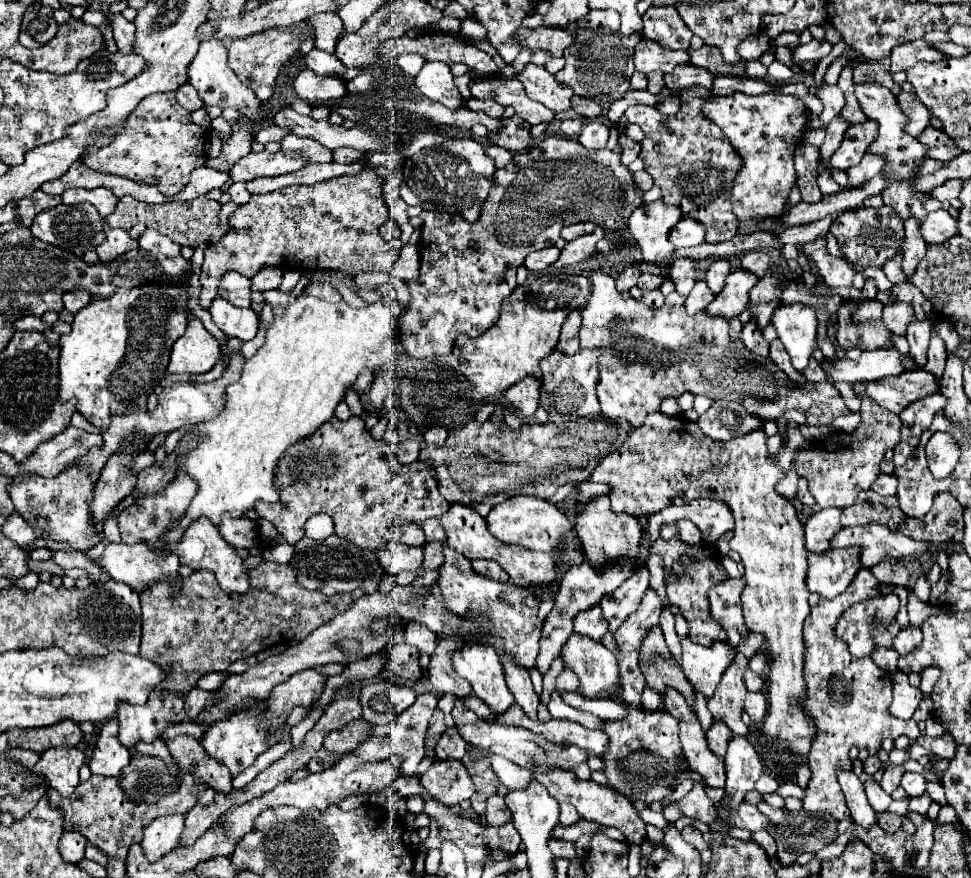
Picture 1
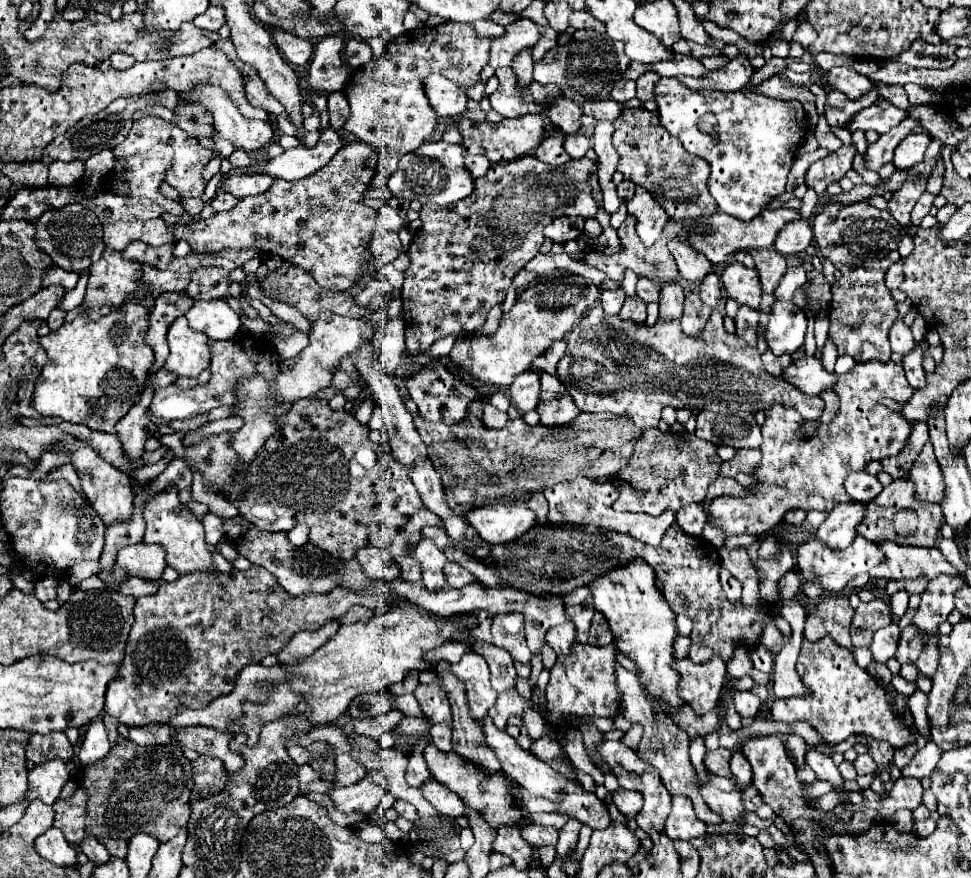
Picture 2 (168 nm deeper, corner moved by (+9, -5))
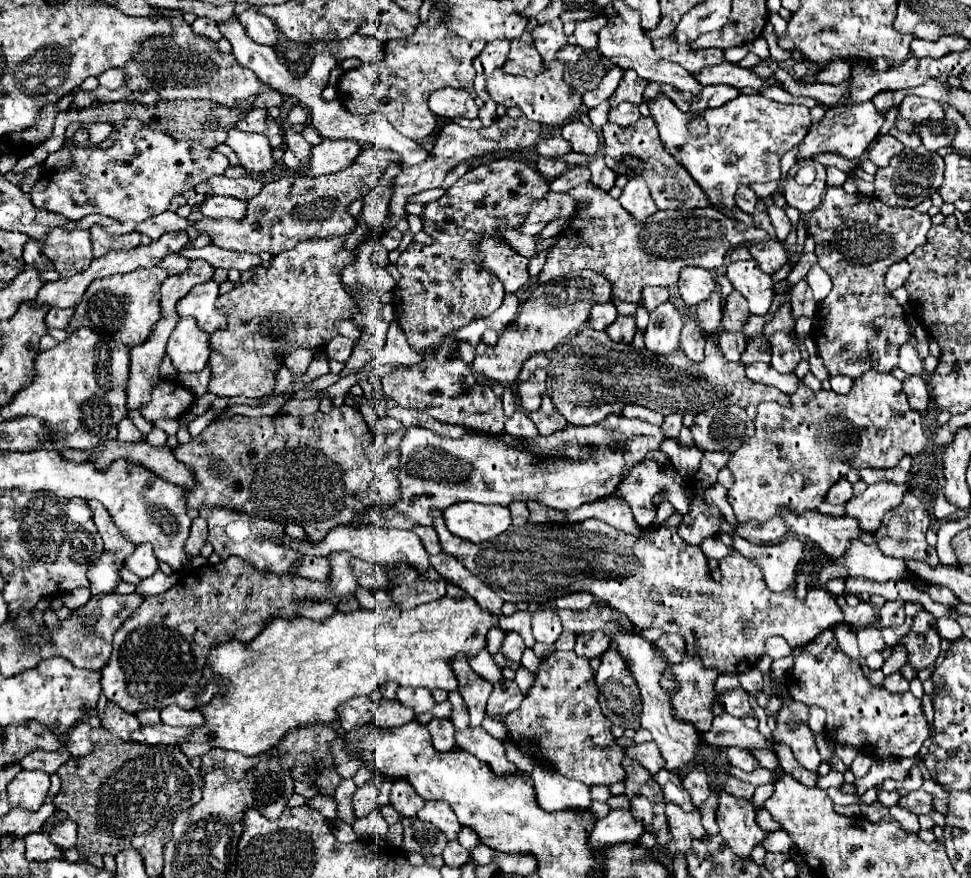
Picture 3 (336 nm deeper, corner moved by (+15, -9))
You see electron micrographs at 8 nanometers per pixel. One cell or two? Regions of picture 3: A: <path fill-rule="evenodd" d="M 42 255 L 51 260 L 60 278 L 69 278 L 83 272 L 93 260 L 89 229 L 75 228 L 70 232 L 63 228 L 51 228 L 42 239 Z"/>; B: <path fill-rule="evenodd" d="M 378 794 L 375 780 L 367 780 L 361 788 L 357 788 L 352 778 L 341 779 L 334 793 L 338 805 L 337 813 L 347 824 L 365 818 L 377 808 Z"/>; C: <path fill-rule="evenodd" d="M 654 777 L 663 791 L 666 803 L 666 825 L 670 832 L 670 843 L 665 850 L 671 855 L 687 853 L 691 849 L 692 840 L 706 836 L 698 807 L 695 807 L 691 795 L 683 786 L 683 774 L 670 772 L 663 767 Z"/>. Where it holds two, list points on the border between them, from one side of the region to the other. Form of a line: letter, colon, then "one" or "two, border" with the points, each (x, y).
A: one
B: two, border (357, 788), (351, 796), (351, 811), (356, 818)
C: two, border (666, 803), (668, 801), (675, 803), (687, 812), (697, 811)

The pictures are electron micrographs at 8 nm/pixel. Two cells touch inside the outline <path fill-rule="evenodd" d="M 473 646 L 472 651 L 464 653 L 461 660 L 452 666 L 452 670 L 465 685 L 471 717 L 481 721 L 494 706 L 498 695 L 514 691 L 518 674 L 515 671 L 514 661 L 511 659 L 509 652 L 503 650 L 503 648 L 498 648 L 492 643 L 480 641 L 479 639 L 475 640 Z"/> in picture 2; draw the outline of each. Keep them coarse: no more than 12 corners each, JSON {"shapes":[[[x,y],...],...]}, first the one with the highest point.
{"shapes":[[[479,639],[471,650],[487,662],[498,695],[514,691],[509,652]],[[469,651],[452,666],[471,717],[485,718],[498,693],[487,662]]]}

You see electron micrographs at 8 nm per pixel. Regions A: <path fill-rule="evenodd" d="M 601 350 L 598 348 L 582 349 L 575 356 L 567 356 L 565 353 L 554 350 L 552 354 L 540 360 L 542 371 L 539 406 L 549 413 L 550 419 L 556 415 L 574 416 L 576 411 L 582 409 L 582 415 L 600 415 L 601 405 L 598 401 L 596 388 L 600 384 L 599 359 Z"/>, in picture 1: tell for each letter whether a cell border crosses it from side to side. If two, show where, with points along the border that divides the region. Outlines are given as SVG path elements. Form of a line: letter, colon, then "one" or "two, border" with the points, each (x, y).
A: one

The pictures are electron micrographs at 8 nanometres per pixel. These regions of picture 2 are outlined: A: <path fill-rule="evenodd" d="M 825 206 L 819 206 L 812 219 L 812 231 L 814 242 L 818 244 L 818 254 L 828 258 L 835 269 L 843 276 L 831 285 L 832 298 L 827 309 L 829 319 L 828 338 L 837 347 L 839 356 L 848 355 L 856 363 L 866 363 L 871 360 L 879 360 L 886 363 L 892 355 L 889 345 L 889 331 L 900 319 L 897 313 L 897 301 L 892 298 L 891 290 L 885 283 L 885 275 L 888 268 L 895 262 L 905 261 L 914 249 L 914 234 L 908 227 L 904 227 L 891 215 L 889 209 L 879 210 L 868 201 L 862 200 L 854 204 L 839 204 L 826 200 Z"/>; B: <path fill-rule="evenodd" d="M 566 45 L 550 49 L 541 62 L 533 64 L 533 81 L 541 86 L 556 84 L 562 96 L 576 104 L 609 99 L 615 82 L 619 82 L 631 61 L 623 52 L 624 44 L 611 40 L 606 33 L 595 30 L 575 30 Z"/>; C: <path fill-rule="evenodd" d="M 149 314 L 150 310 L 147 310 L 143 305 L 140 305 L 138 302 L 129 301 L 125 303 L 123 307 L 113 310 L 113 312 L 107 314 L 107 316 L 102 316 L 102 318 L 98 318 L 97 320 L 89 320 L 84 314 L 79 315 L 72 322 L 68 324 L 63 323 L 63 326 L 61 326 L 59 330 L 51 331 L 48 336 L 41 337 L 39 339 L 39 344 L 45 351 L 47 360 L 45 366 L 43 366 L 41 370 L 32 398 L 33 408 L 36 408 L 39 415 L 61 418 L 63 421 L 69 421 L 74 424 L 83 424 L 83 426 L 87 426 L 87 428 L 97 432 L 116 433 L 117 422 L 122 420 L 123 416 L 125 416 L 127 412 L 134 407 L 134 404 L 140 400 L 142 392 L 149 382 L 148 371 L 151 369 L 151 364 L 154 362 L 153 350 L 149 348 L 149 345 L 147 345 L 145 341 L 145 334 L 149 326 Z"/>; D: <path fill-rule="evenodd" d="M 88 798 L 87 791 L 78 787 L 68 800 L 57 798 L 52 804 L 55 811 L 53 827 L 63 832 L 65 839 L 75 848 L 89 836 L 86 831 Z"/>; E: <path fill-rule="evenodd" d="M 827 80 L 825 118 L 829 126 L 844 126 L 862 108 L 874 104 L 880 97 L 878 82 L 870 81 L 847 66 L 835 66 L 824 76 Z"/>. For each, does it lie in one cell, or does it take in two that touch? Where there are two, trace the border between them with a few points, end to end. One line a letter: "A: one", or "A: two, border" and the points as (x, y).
A: one
B: one
C: one
D: one
E: two, border (872, 82), (870, 88), (862, 96), (854, 99), (848, 98), (840, 90), (829, 89)

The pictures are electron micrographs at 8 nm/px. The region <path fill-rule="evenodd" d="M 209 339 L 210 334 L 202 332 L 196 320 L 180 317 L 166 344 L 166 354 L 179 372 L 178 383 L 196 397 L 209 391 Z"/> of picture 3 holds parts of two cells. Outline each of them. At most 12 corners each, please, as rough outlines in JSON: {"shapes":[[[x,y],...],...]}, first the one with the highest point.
{"shapes":[[[180,317],[166,344],[179,373],[209,364],[210,334]],[[211,369],[179,373],[178,383],[196,397],[209,391]]]}

